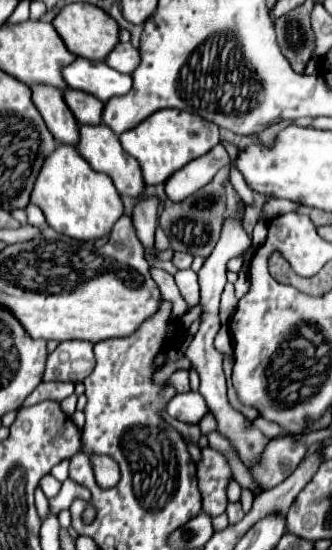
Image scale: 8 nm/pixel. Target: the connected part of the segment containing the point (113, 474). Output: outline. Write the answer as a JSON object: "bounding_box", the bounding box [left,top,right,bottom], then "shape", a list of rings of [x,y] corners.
{"bounding_box":[93,456,119,486],"shape":[[[101,456],[101,458],[93,458],[93,468],[97,474],[97,482],[99,486],[115,486],[119,480],[119,470],[117,470],[117,462],[113,462],[109,456]]]}

